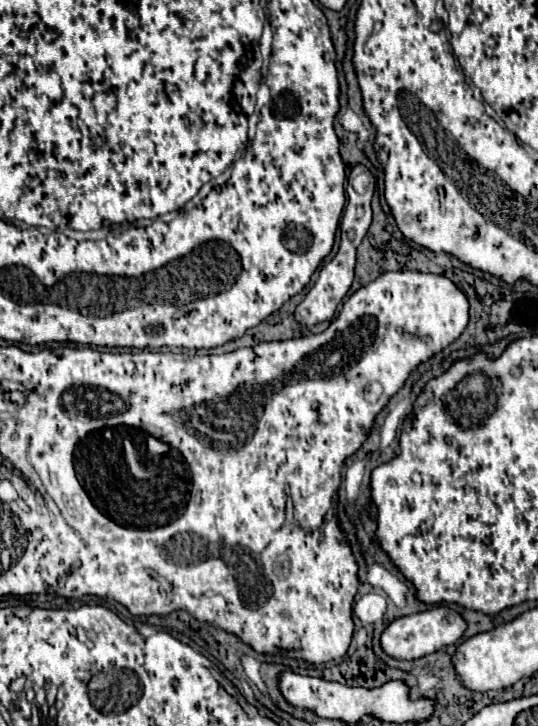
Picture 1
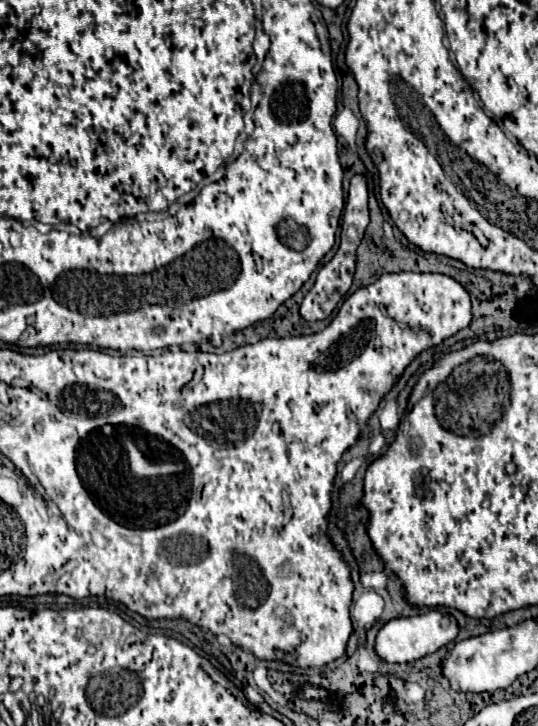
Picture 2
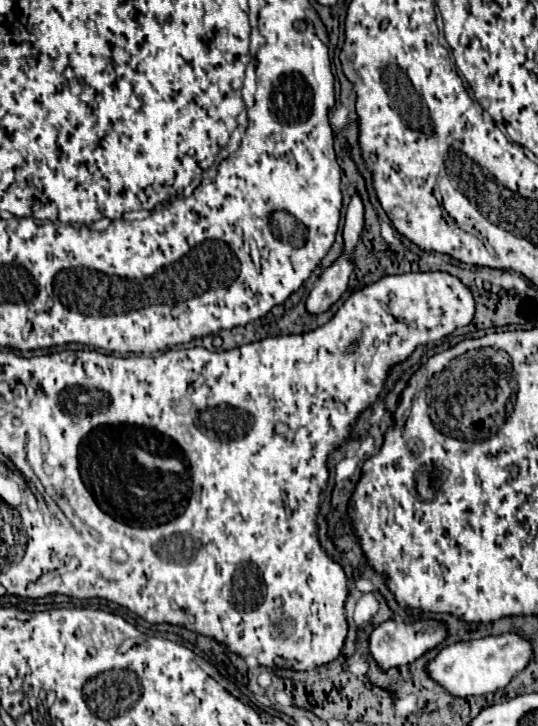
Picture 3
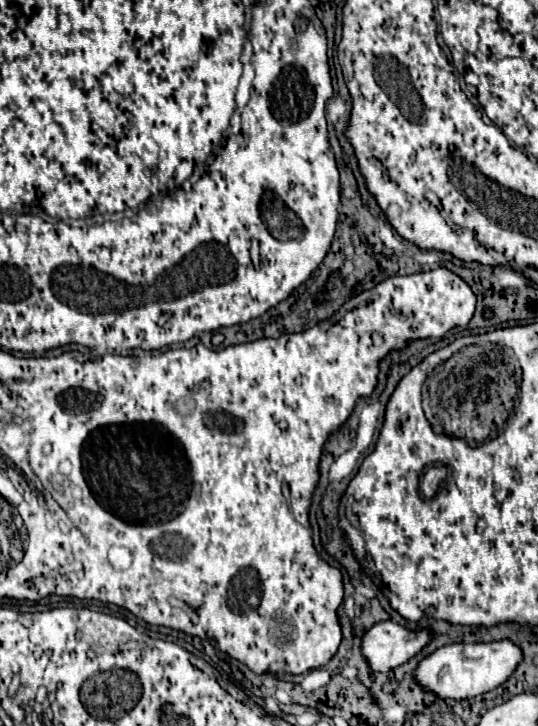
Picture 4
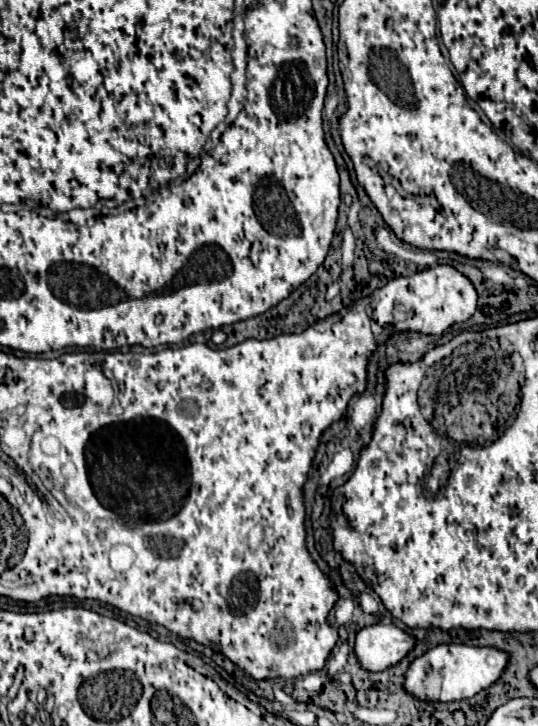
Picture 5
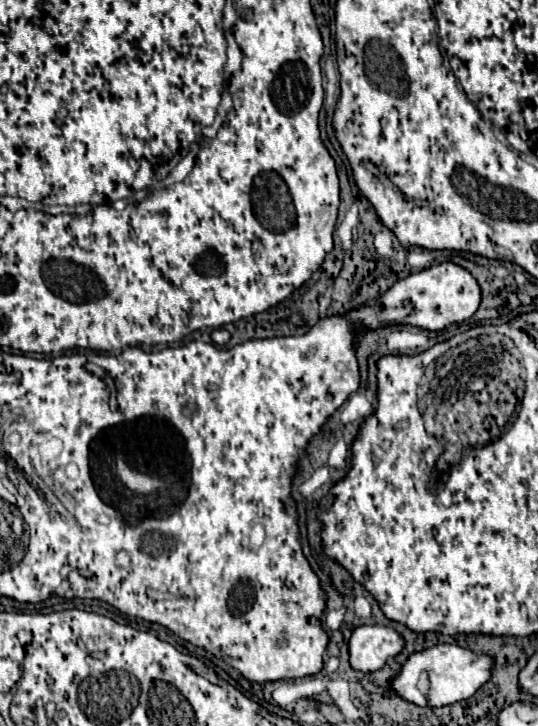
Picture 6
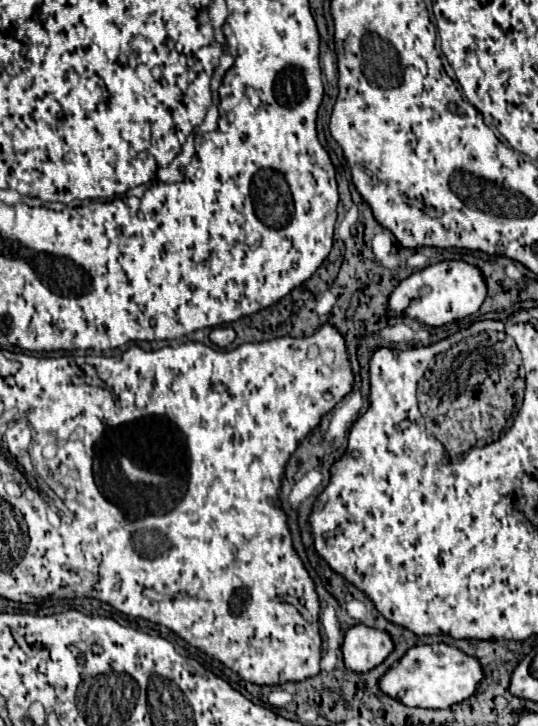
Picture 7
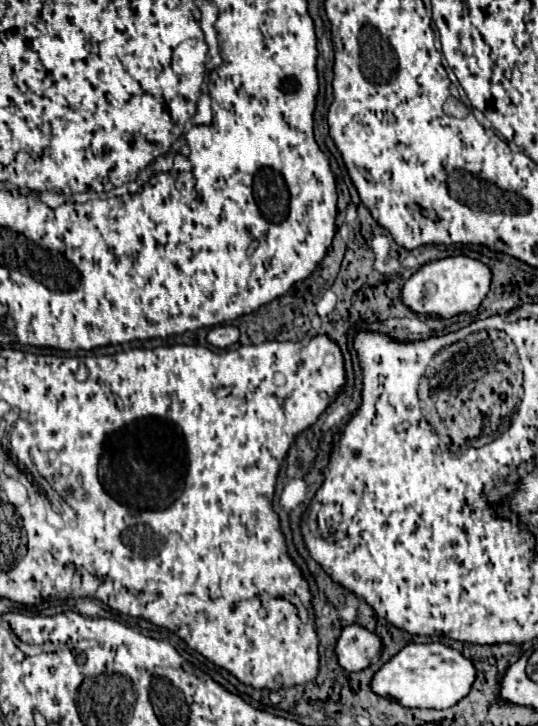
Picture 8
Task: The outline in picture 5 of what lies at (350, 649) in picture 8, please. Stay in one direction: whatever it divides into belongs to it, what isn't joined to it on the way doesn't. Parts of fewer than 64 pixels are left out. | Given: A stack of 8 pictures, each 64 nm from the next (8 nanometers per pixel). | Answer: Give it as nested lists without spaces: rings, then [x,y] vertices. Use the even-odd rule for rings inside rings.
[[[372,624],[356,634],[358,662],[370,672],[382,672],[396,666],[414,650],[416,638],[394,624]]]

